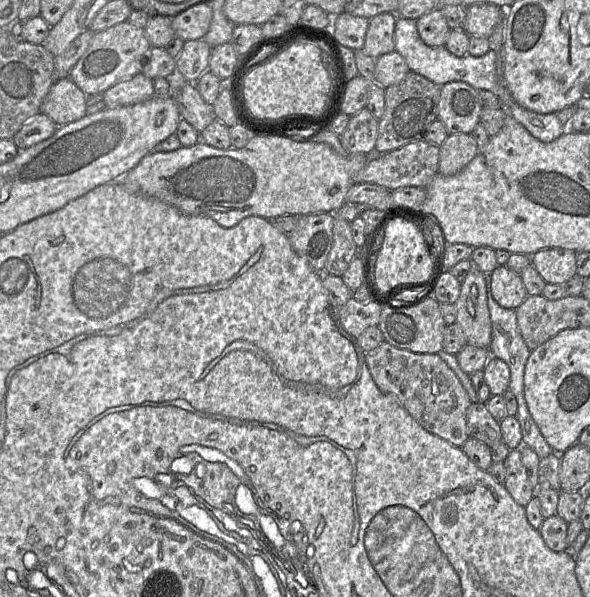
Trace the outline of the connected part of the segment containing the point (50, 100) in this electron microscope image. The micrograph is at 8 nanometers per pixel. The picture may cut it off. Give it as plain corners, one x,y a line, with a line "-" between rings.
65,77
52,85
41,105
41,113
48,115
59,127
87,115
86,102
87,95
70,77

